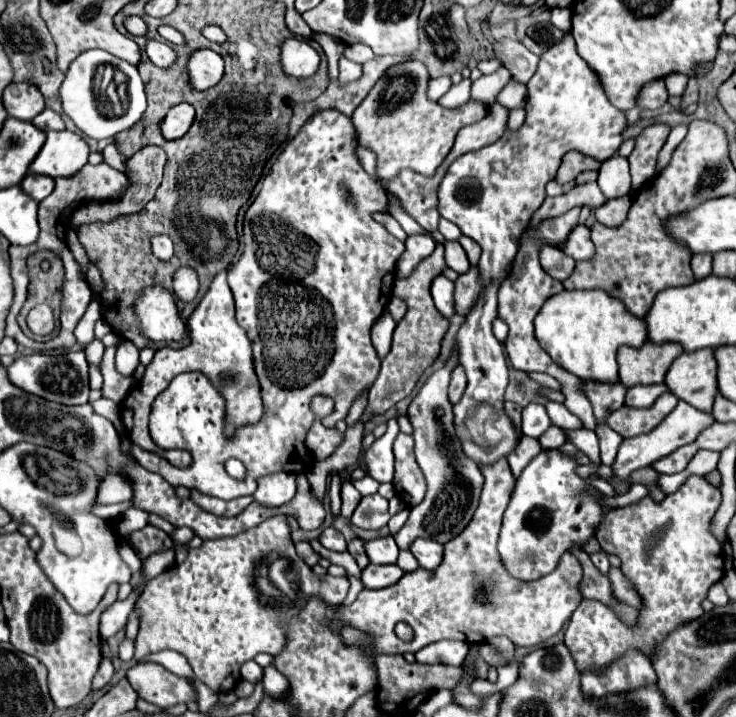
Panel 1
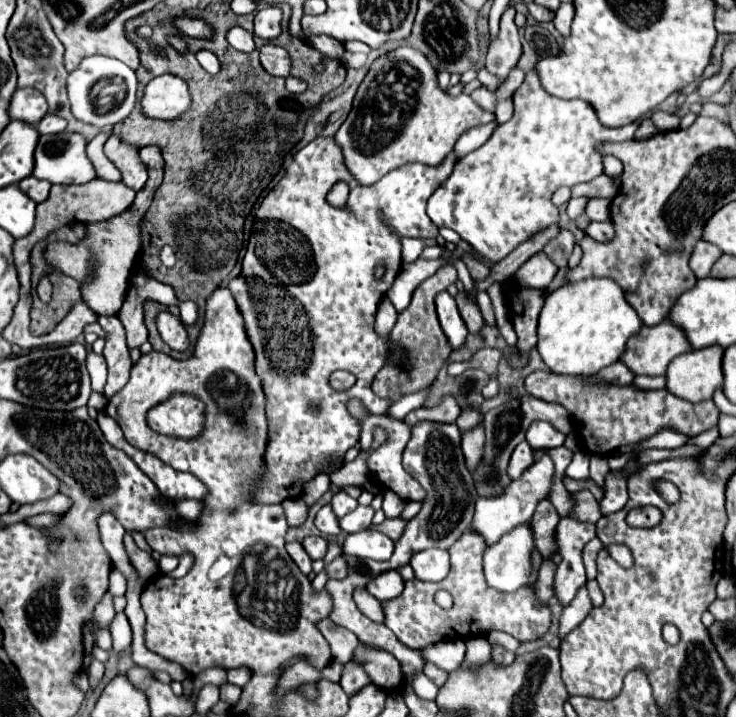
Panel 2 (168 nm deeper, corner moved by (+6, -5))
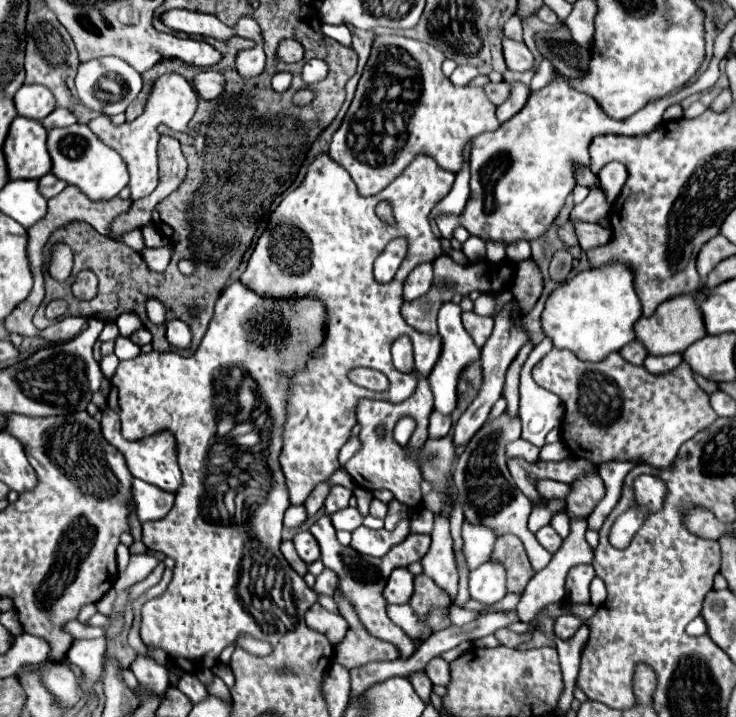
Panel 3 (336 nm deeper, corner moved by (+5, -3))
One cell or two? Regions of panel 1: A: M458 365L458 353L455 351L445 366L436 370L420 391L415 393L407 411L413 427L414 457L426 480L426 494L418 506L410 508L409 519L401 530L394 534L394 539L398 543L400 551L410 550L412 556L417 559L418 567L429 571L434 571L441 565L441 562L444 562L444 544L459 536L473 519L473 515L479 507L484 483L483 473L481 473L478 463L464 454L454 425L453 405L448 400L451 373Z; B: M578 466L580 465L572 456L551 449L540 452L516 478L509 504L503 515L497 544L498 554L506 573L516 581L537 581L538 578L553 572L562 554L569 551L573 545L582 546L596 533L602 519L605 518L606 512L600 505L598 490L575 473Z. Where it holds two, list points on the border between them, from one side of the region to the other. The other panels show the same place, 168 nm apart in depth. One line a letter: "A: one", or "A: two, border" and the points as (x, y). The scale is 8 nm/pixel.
A: two, border (443, 545), (434, 539), (419, 537), (409, 547), (410, 549)
B: one

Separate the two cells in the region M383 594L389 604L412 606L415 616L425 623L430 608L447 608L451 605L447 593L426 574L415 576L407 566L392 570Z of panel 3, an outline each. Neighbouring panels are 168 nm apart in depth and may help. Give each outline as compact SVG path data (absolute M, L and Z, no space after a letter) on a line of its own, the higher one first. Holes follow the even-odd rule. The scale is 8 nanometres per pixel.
M407 566L392 570L384 588L384 597L389 604L409 604L414 587L415 575Z
M426 574L415 576L414 587L415 592L410 598L409 606L414 609L415 616L425 623L430 608L447 608L451 605L447 593L427 578Z

